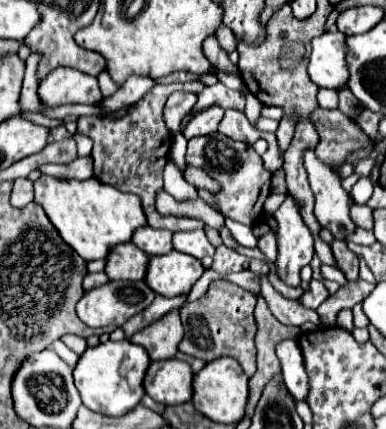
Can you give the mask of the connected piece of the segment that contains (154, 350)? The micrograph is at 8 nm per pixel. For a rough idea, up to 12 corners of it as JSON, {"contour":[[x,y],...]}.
{"contour":[[173,310],[135,332],[151,360],[177,354],[183,326]]}

